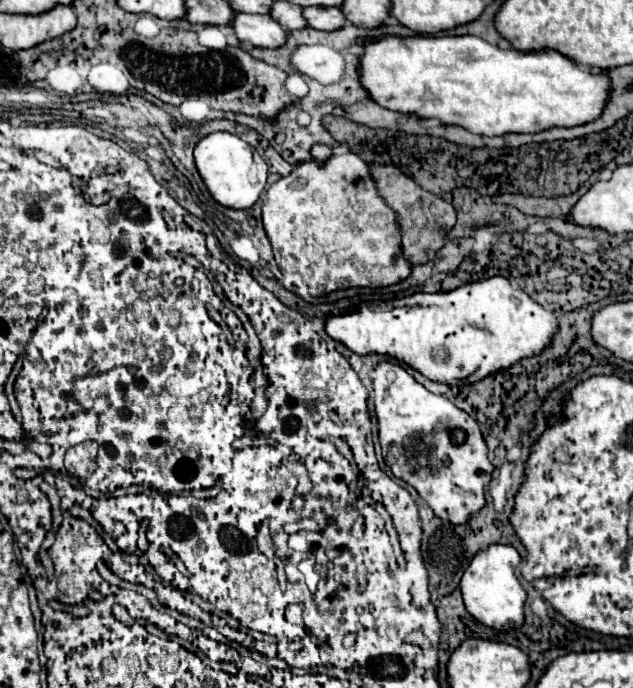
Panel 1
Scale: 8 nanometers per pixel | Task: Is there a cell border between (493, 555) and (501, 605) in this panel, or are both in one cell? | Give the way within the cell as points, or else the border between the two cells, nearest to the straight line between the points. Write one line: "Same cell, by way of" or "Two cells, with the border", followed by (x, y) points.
Same cell, by way of (500, 580)

